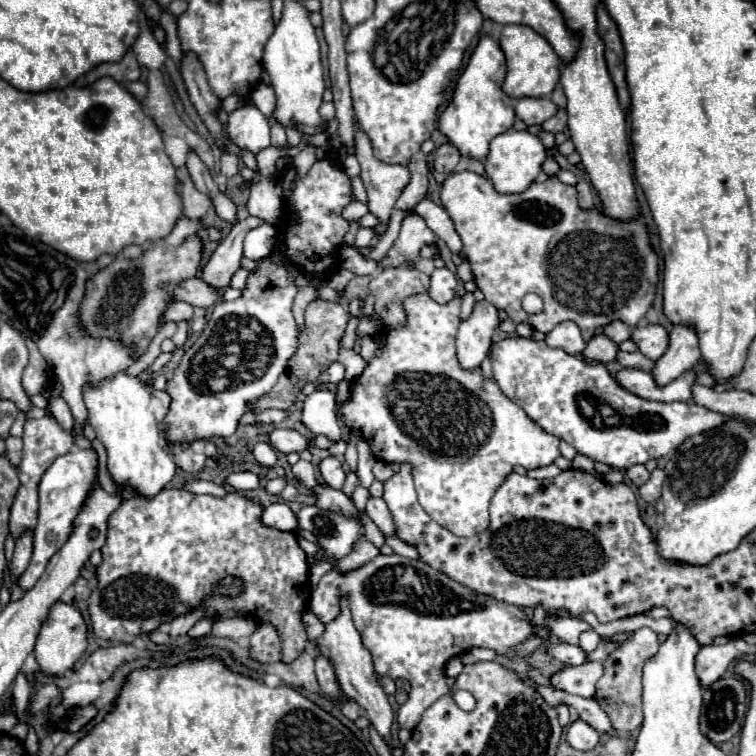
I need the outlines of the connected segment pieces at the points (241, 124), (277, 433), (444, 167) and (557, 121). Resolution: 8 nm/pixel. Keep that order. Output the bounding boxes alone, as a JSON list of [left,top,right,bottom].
[[226,104,270,154],[270,428,310,454],[434,144,460,174],[542,108,568,134]]

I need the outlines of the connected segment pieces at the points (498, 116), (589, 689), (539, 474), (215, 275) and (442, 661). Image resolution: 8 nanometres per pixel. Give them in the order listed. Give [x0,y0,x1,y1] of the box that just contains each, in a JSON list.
[[438,36,516,162],[552,662,604,698],[527,463,561,480],[202,216,265,290],[310,554,548,730]]

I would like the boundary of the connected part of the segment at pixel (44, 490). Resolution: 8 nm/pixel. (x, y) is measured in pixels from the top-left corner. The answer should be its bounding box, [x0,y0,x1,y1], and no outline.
[18,448,98,590]

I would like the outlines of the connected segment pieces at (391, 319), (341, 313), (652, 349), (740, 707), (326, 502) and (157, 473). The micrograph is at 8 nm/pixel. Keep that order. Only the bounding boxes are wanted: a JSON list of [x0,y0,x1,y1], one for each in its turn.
[[370,268,430,328],[252,300,350,410],[632,324,668,360],[700,678,748,744],[310,484,360,518],[84,372,176,496]]

